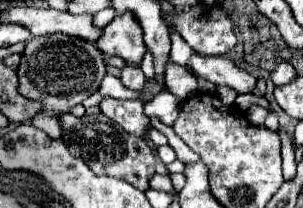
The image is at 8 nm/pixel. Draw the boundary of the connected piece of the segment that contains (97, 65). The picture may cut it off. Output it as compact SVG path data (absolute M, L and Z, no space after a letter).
M48 34L30 38L24 44L22 60L16 68L16 74L18 74L18 92L30 100L40 100L44 106L44 112L38 114L32 120L32 124L56 140L62 136L58 116L70 112L72 106L82 104L82 100L86 100L100 88L100 82L106 74L106 64L104 54L94 44L76 36Z

